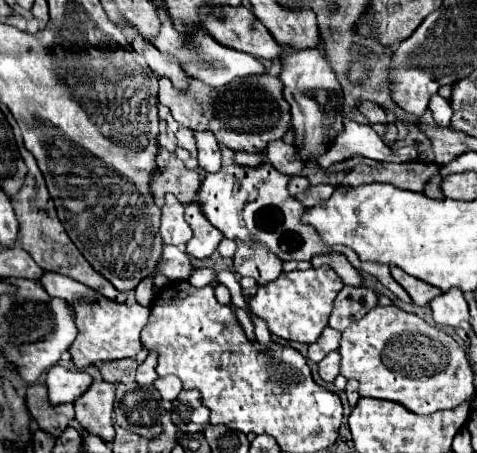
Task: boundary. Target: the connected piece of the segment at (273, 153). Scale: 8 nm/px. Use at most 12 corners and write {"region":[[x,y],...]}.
{"region":[[254,75],[212,89],[160,77],[158,101],[220,145],[264,151],[284,175],[306,161],[284,143],[282,83]]}

